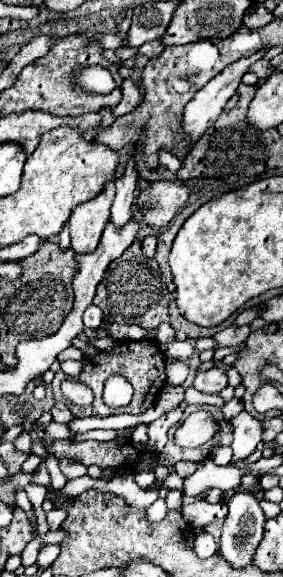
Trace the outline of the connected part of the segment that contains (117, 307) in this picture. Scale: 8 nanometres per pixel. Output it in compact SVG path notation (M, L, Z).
M134 240L132 246L118 260L114 260L114 264L110 264L104 280L96 288L94 304L102 308L106 320L118 324L128 322L142 326L146 330L156 330L162 322L170 322L168 316L170 292L166 288L166 282L162 280L156 260L144 256L138 240Z

